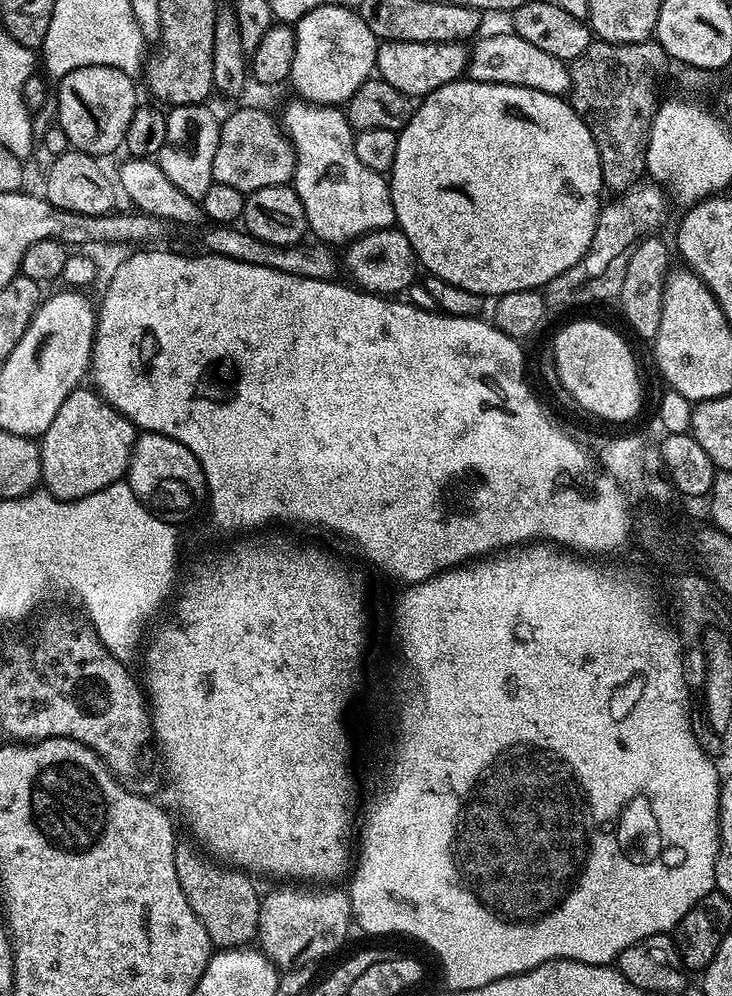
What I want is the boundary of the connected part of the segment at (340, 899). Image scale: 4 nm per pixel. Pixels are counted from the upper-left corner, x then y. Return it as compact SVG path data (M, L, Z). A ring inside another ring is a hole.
M280 886L277 892L265 895L258 914L259 951L268 957L277 969L287 970L315 965L323 956L336 952L348 936L348 924L353 923L352 901L344 892L298 892L294 886Z

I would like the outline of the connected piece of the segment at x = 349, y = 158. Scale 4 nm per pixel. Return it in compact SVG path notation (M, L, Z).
M295 103L285 110L284 116L282 115L282 126L291 139L292 147L296 149L294 187L306 210L308 232L316 235L313 237L325 245L344 246L368 232L393 227L396 224L396 215L394 202L390 198L388 180L381 173L362 166L358 154L354 154L356 137L352 125L348 123L345 109L327 104Z

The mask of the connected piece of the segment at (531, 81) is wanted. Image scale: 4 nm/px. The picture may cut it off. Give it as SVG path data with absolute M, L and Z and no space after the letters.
M515 34L507 35L481 35L471 45L466 69L467 79L477 80L483 84L522 86L530 90L542 90L546 94L555 96L564 96L571 89L569 65L565 61L554 58L554 54L546 54L543 50L538 50L538 46L526 42L526 38Z

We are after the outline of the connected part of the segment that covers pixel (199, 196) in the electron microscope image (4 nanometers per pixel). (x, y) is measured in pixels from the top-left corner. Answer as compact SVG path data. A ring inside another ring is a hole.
M177 104L167 113L166 142L162 146L158 163L162 174L182 190L190 199L203 201L206 190L214 183L212 163L214 150L218 150L221 121L203 104Z

